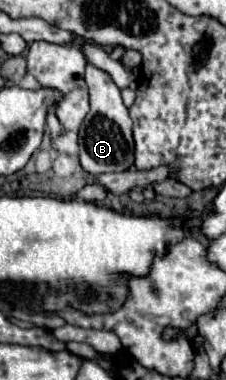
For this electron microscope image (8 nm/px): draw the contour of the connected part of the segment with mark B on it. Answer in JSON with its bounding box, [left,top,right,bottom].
[79,65,135,175]

